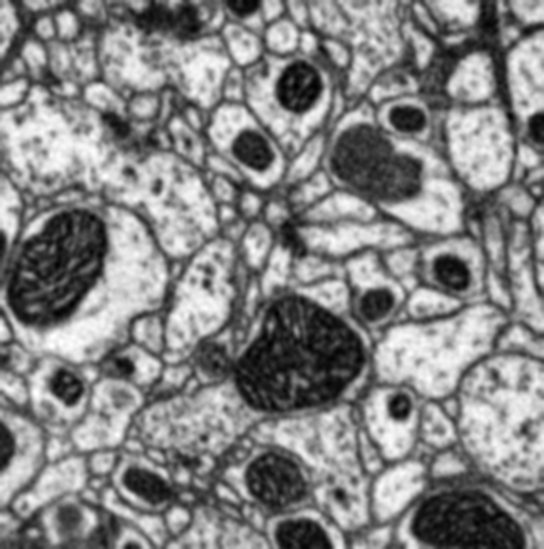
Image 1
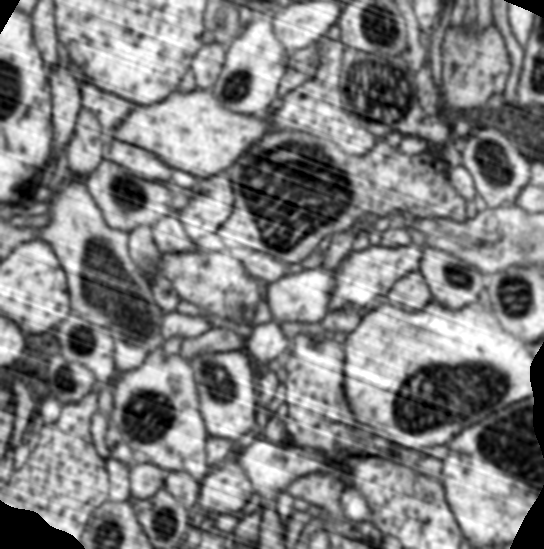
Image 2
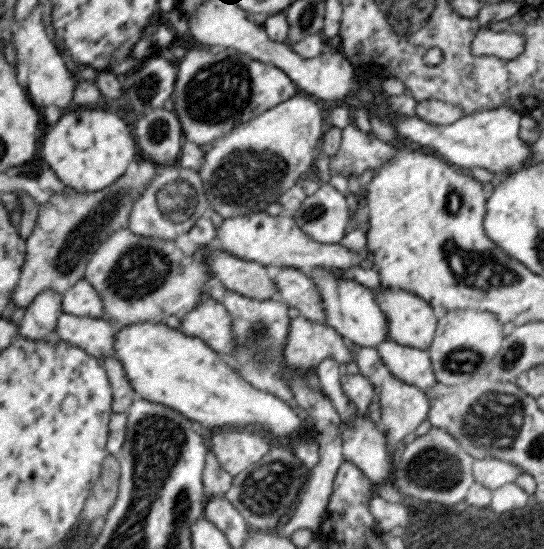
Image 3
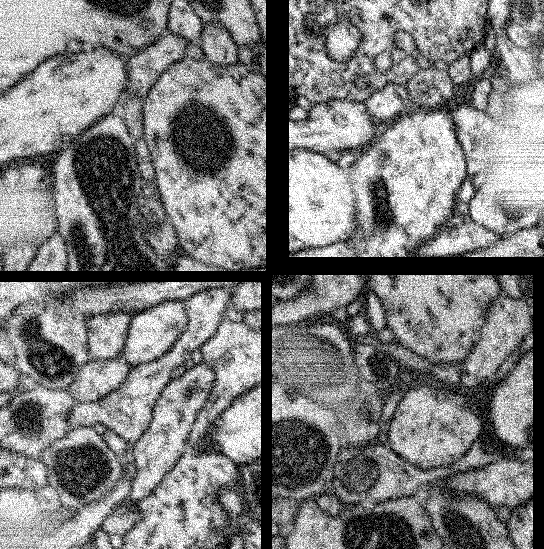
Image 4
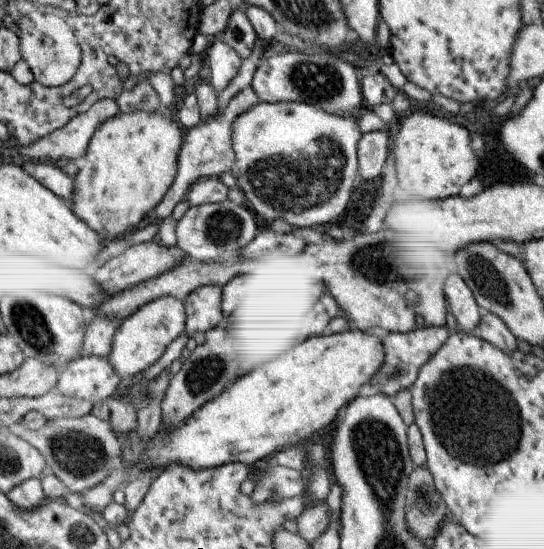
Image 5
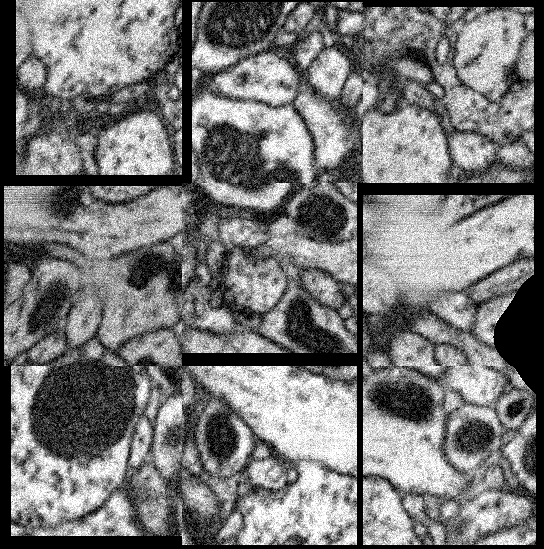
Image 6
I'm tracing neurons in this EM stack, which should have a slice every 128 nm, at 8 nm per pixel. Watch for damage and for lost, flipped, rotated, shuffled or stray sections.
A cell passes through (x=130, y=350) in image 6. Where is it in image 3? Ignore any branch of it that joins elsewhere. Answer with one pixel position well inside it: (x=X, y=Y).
(x=94, y=336)

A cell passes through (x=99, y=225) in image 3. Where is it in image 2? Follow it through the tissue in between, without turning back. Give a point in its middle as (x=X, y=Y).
(x=103, y=289)

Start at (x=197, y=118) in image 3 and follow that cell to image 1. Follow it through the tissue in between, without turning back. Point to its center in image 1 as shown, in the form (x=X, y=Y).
(x=293, y=96)

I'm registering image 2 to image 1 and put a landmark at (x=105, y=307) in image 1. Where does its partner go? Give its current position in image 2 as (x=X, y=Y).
(x=433, y=330)

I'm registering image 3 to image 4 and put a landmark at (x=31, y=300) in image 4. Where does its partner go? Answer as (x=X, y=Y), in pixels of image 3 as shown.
(x=500, y=293)

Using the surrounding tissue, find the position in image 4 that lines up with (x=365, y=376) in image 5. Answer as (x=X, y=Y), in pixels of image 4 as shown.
(x=86, y=97)

